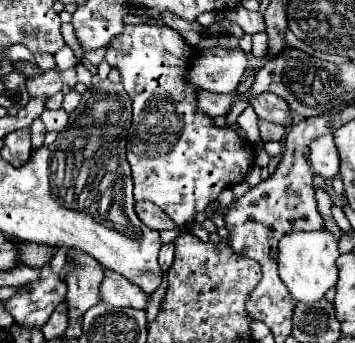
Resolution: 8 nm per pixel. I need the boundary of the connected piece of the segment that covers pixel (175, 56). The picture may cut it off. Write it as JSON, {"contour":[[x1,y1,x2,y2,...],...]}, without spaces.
{"contour":[[124,25,124,31,114,37,106,51,106,61,116,67,122,75,122,85,132,99,132,125,128,129,128,161,134,179,134,201,152,201,158,205,176,225,194,223,198,213,204,213,208,203,212,203,222,189,244,181,246,173,254,165,254,151,250,143,230,129,228,125,216,127,210,115,196,109,198,87,188,83,188,63,192,63,196,51,184,41,184,37,166,27,158,29,154,25]]}

